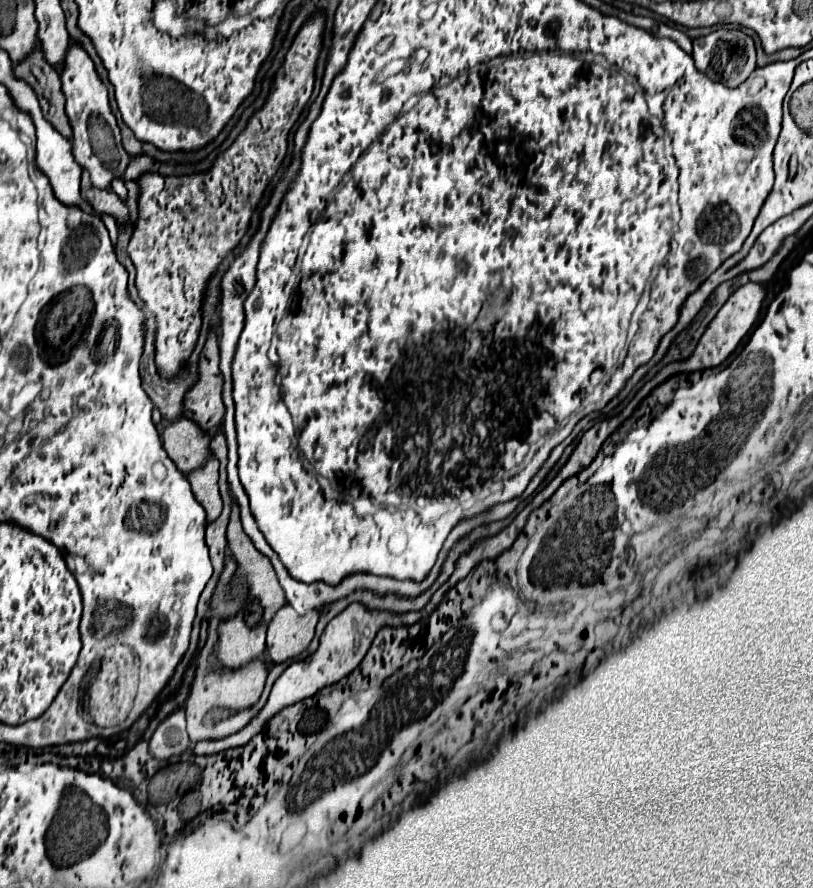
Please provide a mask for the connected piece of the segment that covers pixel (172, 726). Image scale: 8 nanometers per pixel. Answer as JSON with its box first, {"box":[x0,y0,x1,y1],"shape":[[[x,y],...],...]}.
{"box":[149,708,191,758],"shape":[[[183,708],[173,710],[155,730],[149,740],[149,752],[155,758],[169,758],[175,754],[183,754],[191,748],[189,736],[185,732],[185,716]]]}

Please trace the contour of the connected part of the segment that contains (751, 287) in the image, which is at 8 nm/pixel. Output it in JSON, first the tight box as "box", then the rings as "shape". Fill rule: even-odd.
{"box":[667,282,765,372],"shape":[[[747,282],[747,284],[739,286],[729,296],[729,300],[723,304],[723,308],[717,312],[715,318],[710,322],[693,354],[689,358],[685,358],[685,360],[671,362],[667,368],[669,370],[679,370],[679,372],[693,372],[693,370],[705,370],[705,368],[719,366],[737,348],[737,344],[749,332],[749,328],[755,324],[755,318],[759,314],[763,296],[765,296],[765,290],[763,290],[761,284]]]}

